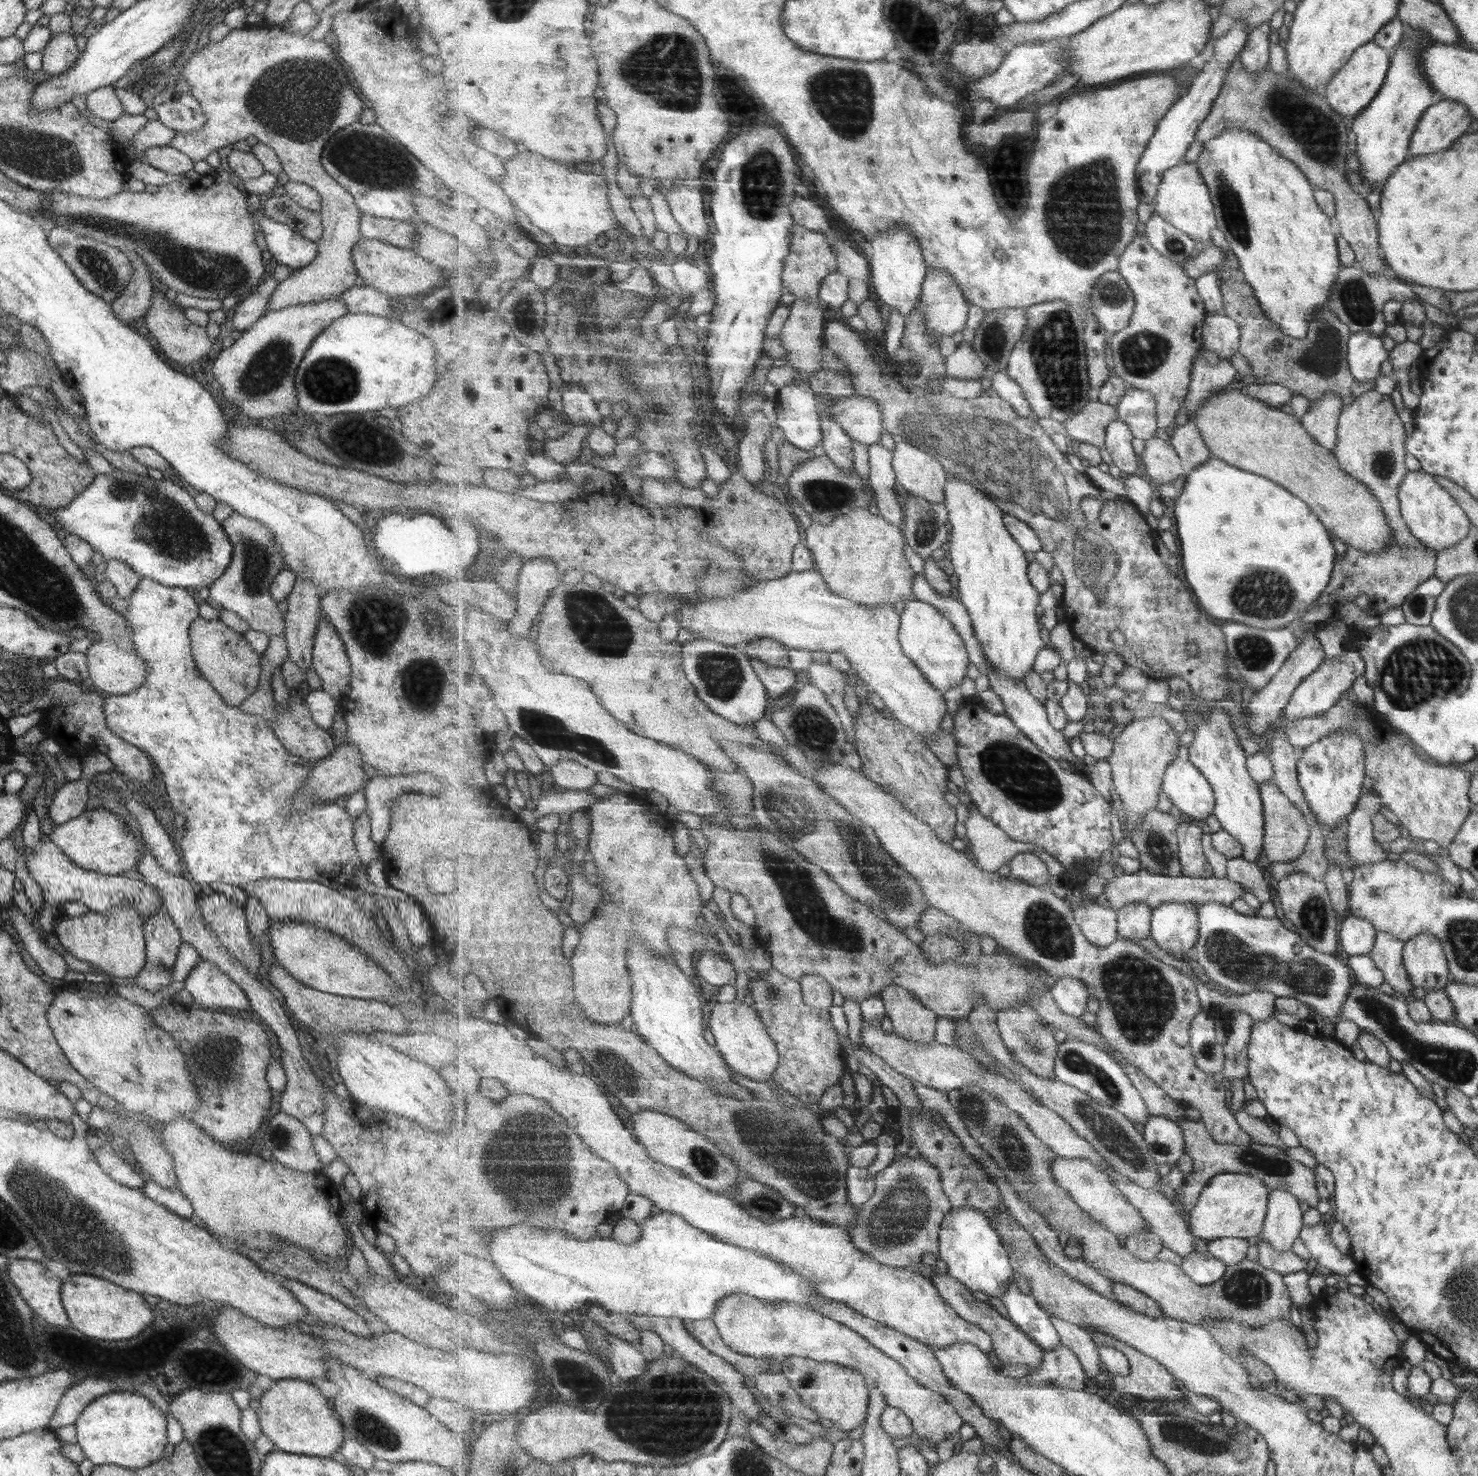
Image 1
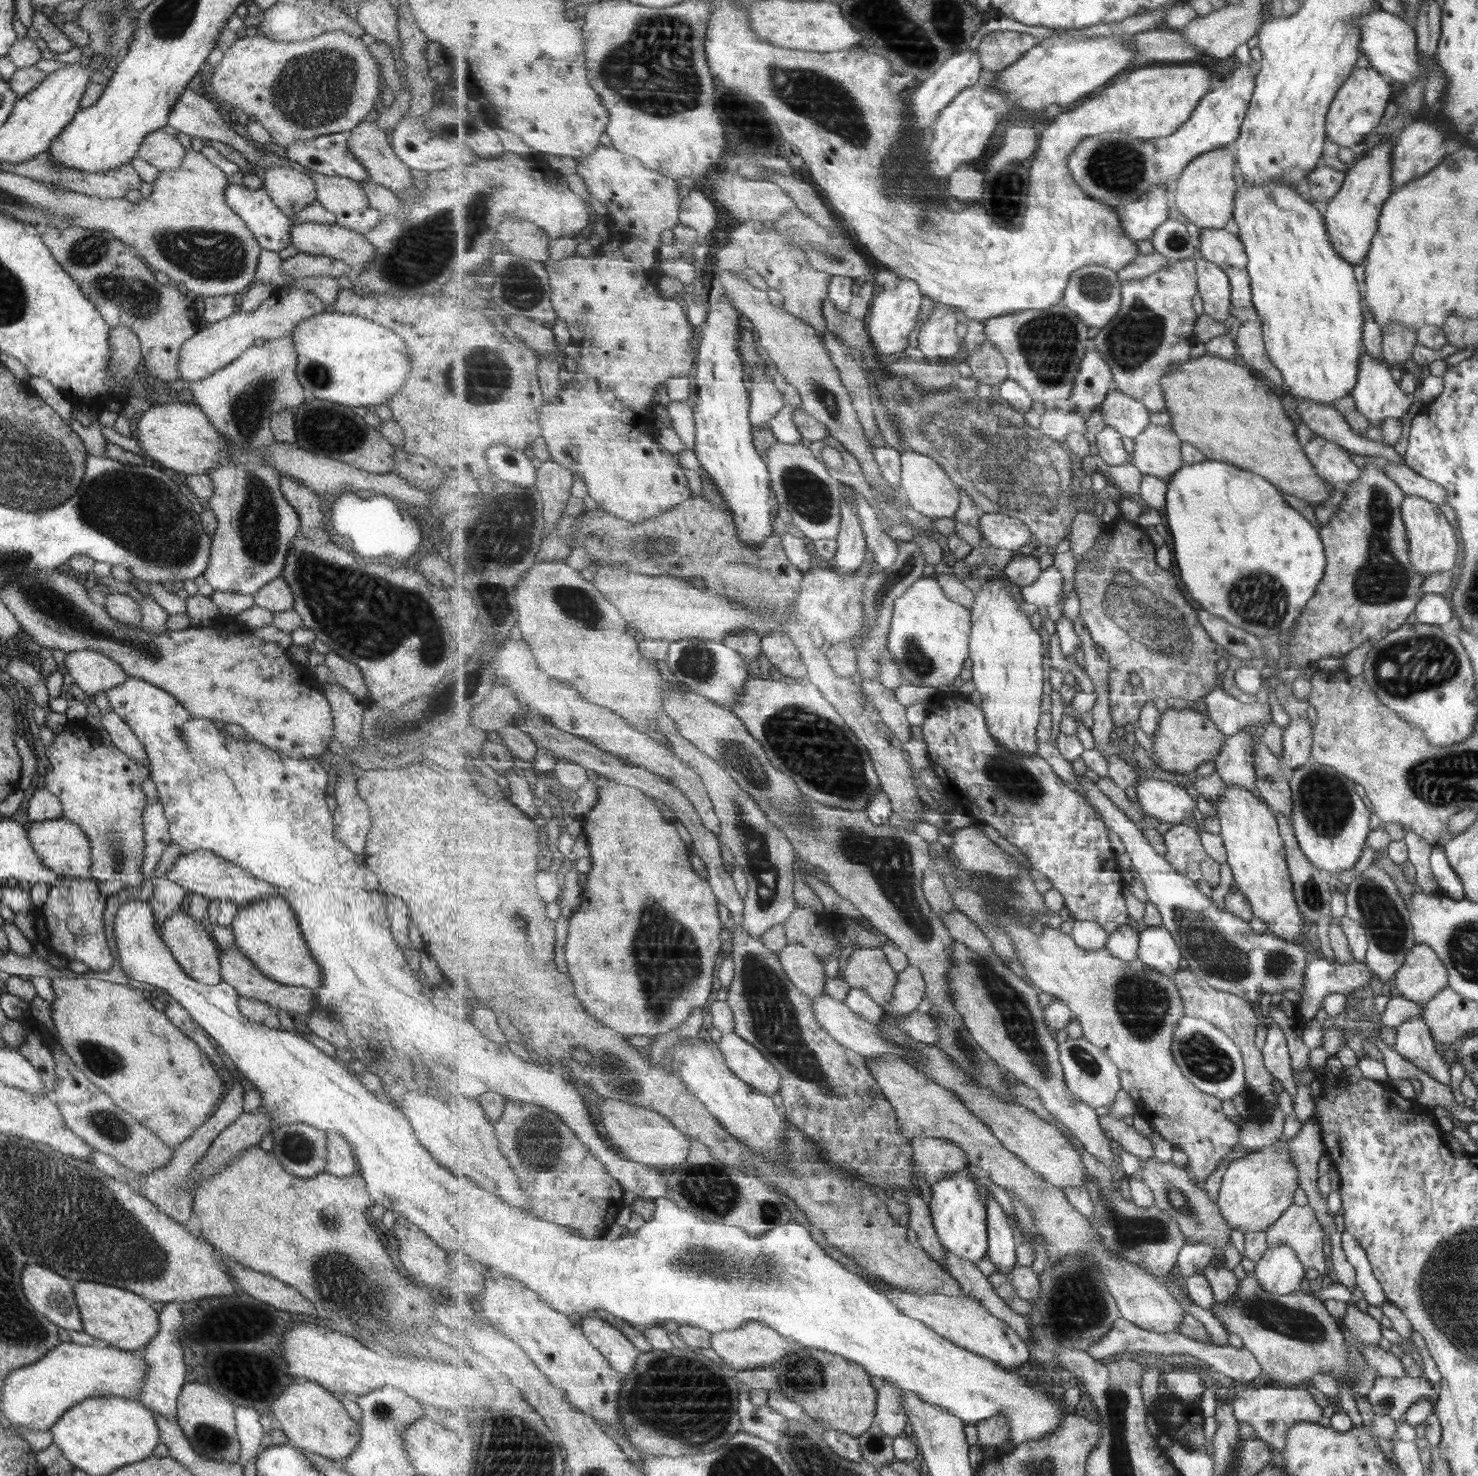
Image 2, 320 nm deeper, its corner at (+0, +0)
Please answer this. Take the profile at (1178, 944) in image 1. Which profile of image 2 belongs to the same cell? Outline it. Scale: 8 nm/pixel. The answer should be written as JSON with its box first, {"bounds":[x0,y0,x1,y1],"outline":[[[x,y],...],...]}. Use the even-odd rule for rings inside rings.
{"bounds":[1138,927,1183,978],"outline":[[[1147,927],[1140,932],[1138,959],[1172,978],[1180,970],[1183,955],[1167,927]]]}

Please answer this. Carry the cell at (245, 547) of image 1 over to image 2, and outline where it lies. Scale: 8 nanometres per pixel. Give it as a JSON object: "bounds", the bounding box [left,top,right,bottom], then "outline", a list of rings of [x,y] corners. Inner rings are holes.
{"bounds":[167,334,304,596],"outline":[[[286,334],[264,345],[251,345],[234,362],[202,381],[186,382],[177,379],[167,384],[177,394],[189,390],[193,394],[195,406],[205,414],[209,424],[225,441],[229,441],[228,461],[205,472],[212,486],[207,506],[215,515],[216,527],[211,536],[208,565],[202,576],[213,591],[249,596],[255,594],[262,586],[280,576],[286,550],[296,537],[298,518],[281,494],[278,472],[264,461],[265,449],[275,442],[268,426],[268,416],[279,410],[295,410],[304,402],[303,388],[297,382],[295,368],[297,360],[294,358],[294,348],[290,334]]]}

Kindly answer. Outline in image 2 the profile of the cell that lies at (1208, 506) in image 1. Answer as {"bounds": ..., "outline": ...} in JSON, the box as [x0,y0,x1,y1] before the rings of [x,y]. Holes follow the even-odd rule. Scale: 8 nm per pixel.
{"bounds":[1165,460,1326,639],"outline":[[[1207,460],[1201,462],[1201,464],[1184,464],[1168,482],[1165,514],[1172,538],[1175,538],[1174,560],[1180,570],[1182,581],[1185,582],[1187,591],[1191,593],[1191,596],[1197,600],[1203,609],[1208,610],[1211,614],[1225,618],[1227,622],[1239,628],[1244,628],[1245,632],[1253,634],[1257,638],[1263,636],[1272,639],[1281,632],[1287,631],[1289,626],[1292,626],[1296,618],[1303,612],[1304,606],[1308,604],[1308,600],[1314,593],[1317,583],[1321,580],[1326,562],[1322,542],[1316,528],[1312,527],[1311,523],[1307,522],[1301,514],[1297,514],[1293,508],[1289,508],[1287,502],[1277,494],[1277,490],[1269,484],[1269,481],[1263,482],[1263,480],[1259,480],[1261,477],[1261,475],[1243,470],[1233,463]]]}

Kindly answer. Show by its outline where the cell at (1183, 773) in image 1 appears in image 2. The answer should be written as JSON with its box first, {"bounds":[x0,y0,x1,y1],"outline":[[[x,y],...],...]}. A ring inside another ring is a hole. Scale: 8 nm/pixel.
{"bounds":[1136,775,1198,825],"outline":[[[1148,775],[1137,784],[1136,792],[1138,802],[1149,816],[1171,825],[1185,822],[1198,805],[1181,784],[1154,780]]]}

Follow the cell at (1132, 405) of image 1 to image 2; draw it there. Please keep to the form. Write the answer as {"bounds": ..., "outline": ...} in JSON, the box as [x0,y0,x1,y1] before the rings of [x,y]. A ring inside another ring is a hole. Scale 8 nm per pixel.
{"bounds":[1100,388,1149,440],"outline":[[[1117,388],[1107,396],[1100,408],[1107,427],[1117,429],[1123,437],[1134,440],[1149,426],[1149,410]]]}

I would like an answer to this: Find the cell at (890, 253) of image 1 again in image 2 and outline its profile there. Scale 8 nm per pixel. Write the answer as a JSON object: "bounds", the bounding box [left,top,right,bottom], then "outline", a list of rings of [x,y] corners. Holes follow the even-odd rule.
{"bounds":[866,278,924,362],"outline":[[[900,278],[894,289],[886,289],[873,298],[866,318],[871,343],[887,362],[902,358],[903,350],[910,346],[910,334],[918,326],[924,294],[919,283],[910,278]]]}

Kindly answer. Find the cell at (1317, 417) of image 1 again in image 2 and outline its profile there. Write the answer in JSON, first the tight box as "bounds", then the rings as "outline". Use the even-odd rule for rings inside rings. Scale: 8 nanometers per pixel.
{"bounds":[1304,434,1360,489],"outline":[[[1312,434],[1304,453],[1315,474],[1333,489],[1343,489],[1359,476],[1360,470],[1351,462],[1350,452],[1318,435]]]}

